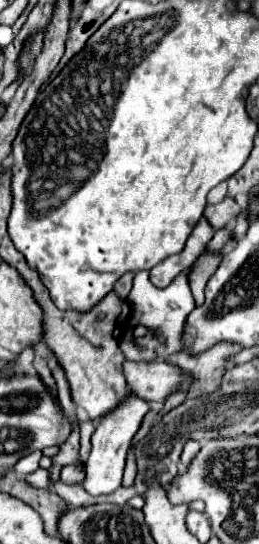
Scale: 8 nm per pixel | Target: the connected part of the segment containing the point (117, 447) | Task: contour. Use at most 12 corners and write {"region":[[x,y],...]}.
{"region":[[134,393],[100,419],[84,489],[122,485],[124,461],[148,403]]}

